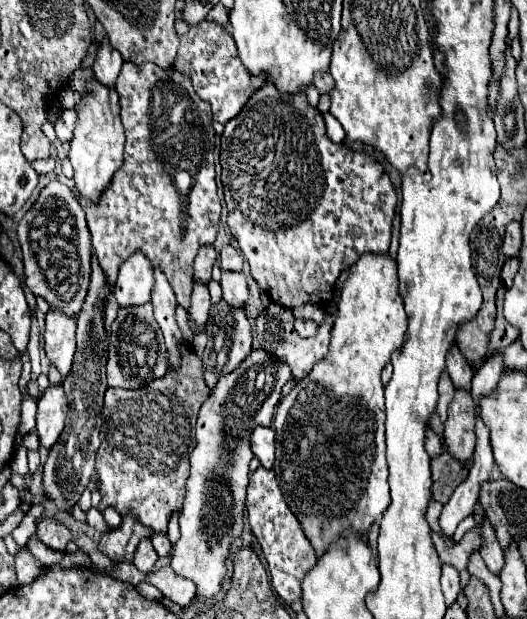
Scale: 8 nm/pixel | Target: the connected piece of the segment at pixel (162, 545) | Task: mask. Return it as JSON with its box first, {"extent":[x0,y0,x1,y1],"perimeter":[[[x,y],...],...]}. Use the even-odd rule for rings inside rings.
{"extent":[151,534,171,558],"perimeter":[[[153,534],[153,536],[151,536],[151,542],[153,542],[153,548],[155,548],[155,552],[157,552],[159,558],[169,554],[169,550],[171,550],[171,542],[169,542],[167,536],[163,536],[163,534]]]}

